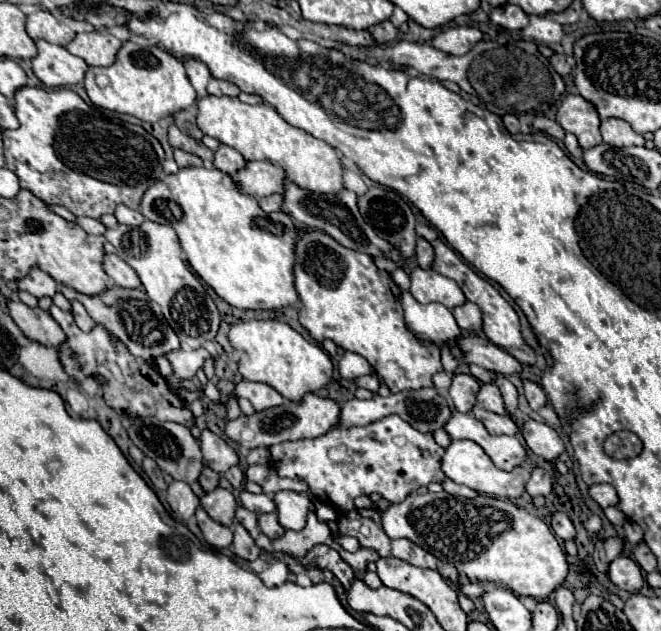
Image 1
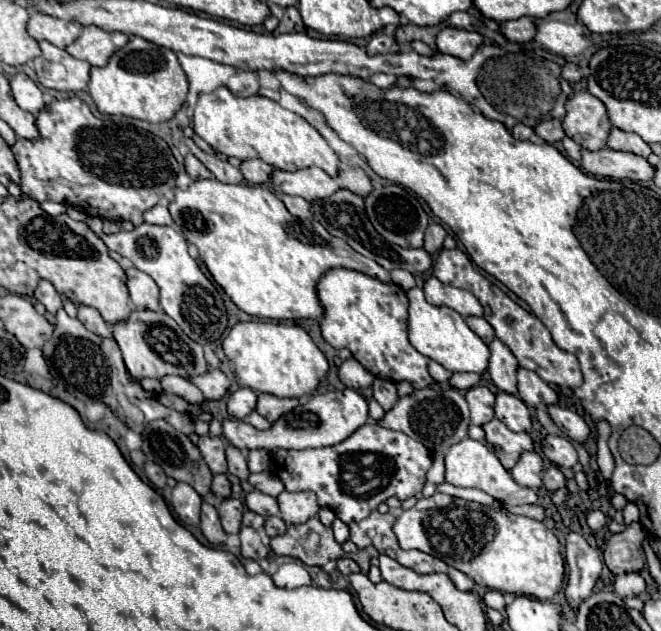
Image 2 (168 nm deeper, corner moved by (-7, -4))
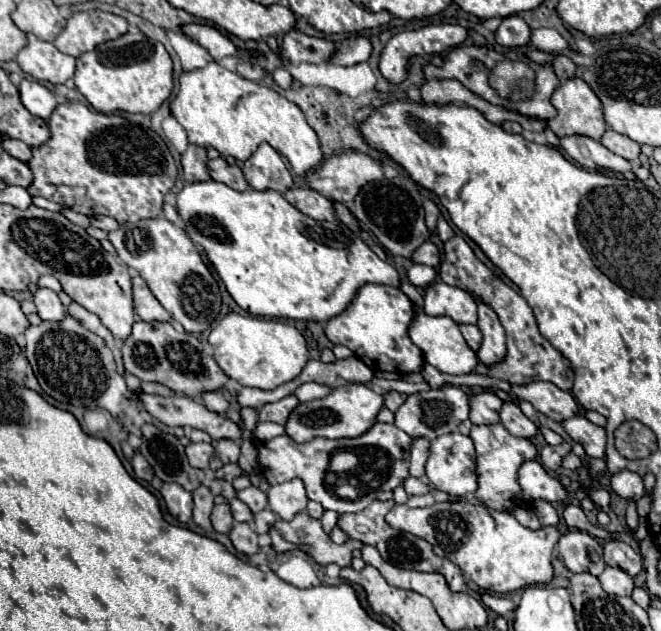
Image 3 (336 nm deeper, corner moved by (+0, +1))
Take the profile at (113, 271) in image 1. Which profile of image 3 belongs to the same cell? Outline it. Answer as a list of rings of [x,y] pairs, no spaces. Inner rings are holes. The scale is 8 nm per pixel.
[[[133,273],[133,303],[135,303],[135,313],[139,319],[145,321],[171,321],[169,313],[157,303],[155,295],[149,291],[145,279],[137,273]]]

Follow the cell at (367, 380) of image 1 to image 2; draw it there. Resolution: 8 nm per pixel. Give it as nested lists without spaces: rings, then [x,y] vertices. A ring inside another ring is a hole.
[[[376,378],[372,384],[372,392],[374,392],[374,400],[388,412],[396,400],[398,400],[398,392],[396,392],[396,384],[390,380],[380,380]]]

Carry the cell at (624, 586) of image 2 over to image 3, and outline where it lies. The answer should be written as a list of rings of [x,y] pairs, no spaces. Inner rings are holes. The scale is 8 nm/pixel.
[[[605,567],[605,571],[599,575],[599,581],[605,591],[611,595],[631,595],[633,591],[633,577],[627,575],[619,567]]]

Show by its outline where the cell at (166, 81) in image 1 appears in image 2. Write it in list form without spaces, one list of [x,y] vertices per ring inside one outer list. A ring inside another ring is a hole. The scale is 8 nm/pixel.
[[[132,36],[124,48],[110,56],[106,66],[94,66],[90,70],[88,94],[102,114],[122,114],[146,122],[164,122],[184,104],[188,96],[188,80],[172,50],[156,46],[140,36]]]

